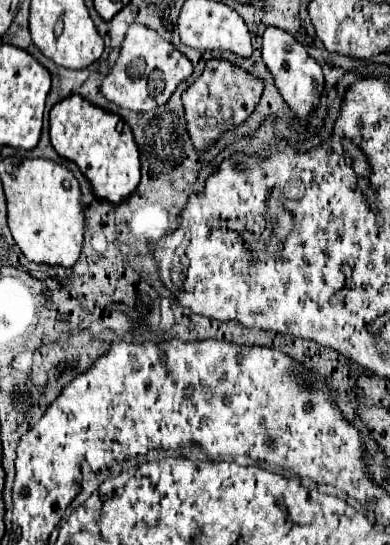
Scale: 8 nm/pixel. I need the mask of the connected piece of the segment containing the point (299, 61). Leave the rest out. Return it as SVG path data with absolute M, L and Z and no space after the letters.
M267 26L263 32L263 62L267 64L269 72L275 78L275 84L285 98L285 102L295 110L297 118L305 122L307 114L319 104L321 90L325 86L325 78L321 72L321 66L309 56L307 48L287 30L281 30L277 26Z

